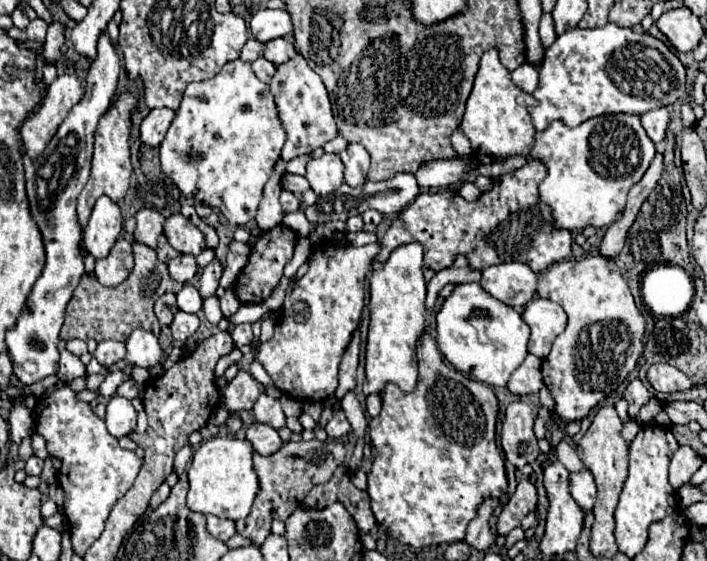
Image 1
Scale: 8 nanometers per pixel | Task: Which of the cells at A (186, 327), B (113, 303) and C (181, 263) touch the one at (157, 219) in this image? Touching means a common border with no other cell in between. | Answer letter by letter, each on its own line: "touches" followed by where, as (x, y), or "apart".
A: apart
B: touches (145, 244)
C: apart

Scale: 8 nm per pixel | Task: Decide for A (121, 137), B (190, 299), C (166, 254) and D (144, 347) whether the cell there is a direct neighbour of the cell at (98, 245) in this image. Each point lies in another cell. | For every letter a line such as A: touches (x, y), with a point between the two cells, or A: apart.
A: touches (94, 204)
B: apart
C: apart
D: apart

